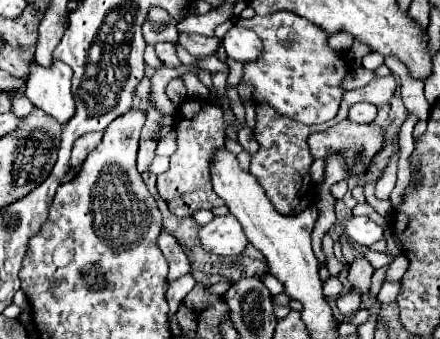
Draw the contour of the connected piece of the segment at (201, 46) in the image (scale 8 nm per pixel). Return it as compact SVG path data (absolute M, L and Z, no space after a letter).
M179 32L179 44L193 54L195 58L207 58L213 56L215 50L219 48L221 40L219 38L207 38L207 36L199 36L199 34L187 34L187 32Z

